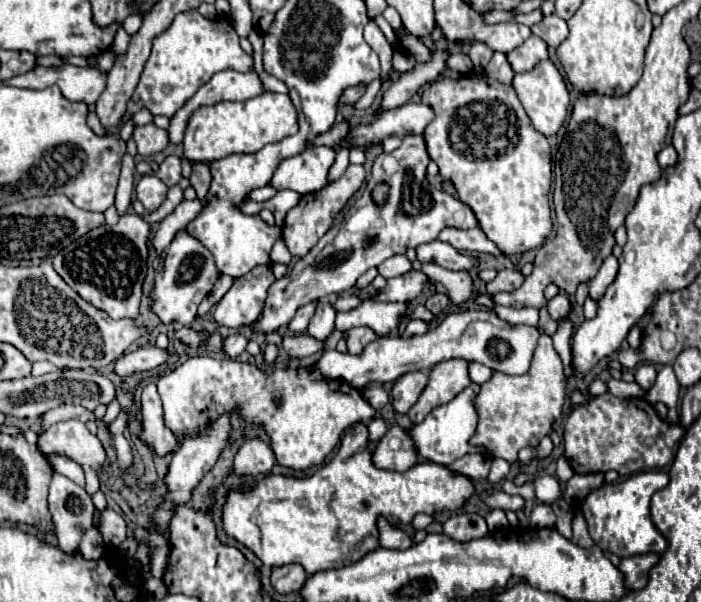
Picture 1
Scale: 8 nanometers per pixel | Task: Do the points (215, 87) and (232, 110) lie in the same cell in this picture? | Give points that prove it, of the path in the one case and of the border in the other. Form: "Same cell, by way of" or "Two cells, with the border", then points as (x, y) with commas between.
Two cells, with the border (182, 143), (187, 121), (199, 107), (216, 105), (221, 101), (248, 102), (248, 100), (261, 96), (267, 91)

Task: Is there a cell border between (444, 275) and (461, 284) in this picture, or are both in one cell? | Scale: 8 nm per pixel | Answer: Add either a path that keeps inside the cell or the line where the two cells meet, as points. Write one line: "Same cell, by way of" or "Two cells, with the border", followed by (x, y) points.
Same cell, by way of (453, 281)

